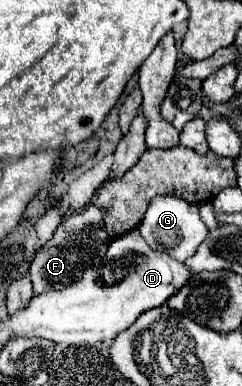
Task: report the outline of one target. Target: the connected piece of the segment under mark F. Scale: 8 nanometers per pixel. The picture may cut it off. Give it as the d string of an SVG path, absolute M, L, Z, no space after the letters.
M87 205L81 213L67 217L55 231L55 235L51 237L51 241L47 241L35 255L33 263L31 263L31 283L33 283L33 291L39 295L43 291L51 291L51 287L55 289L65 289L75 285L75 279L79 279L79 275L83 275L83 271L95 263L99 263L99 259L103 259L107 247L111 243L111 237L107 235L105 227L103 227L103 209L95 207L95 205Z

